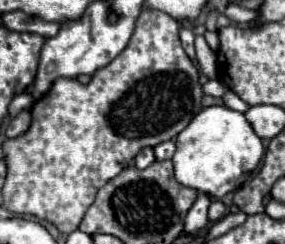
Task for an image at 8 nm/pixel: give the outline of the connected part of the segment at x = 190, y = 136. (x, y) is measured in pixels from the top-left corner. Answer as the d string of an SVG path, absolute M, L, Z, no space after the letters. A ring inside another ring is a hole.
M214 105L204 107L176 137L176 153L172 157L172 163L174 175L184 187L192 187L220 199L242 185L242 181L258 167L262 155L262 139L254 133L244 113L232 111L224 105Z

